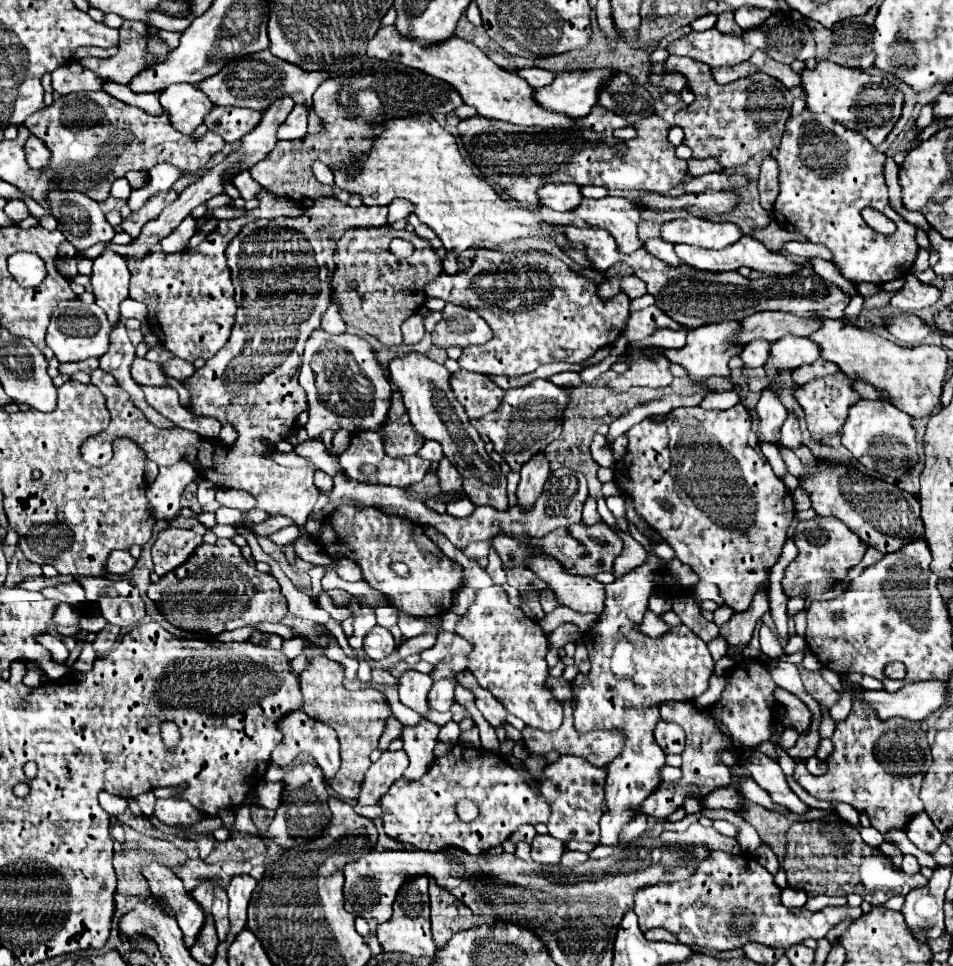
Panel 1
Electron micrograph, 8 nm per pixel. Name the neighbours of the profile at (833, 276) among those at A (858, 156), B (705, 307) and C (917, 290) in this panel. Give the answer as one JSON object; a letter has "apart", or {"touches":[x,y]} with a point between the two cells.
{"A":{"touches":[841,273]},"B":{"touches":[828,281]},"C":"apart"}

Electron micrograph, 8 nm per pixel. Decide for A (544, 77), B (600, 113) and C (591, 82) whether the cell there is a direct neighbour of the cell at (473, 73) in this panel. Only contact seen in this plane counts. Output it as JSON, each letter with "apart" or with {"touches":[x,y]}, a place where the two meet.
{"A":{"touches":[524,79]},"B":{"touches":[492,118]},"C":{"touches":[549,109]}}

